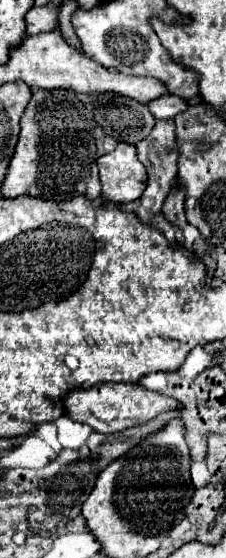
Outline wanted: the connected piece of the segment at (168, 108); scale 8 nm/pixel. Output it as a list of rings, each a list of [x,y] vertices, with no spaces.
[[[173,94],[161,96],[161,98],[153,100],[153,102],[149,102],[149,110],[151,110],[151,114],[155,118],[173,118],[179,112],[185,112],[187,106],[189,104],[185,100],[181,100],[179,96],[173,96]]]

